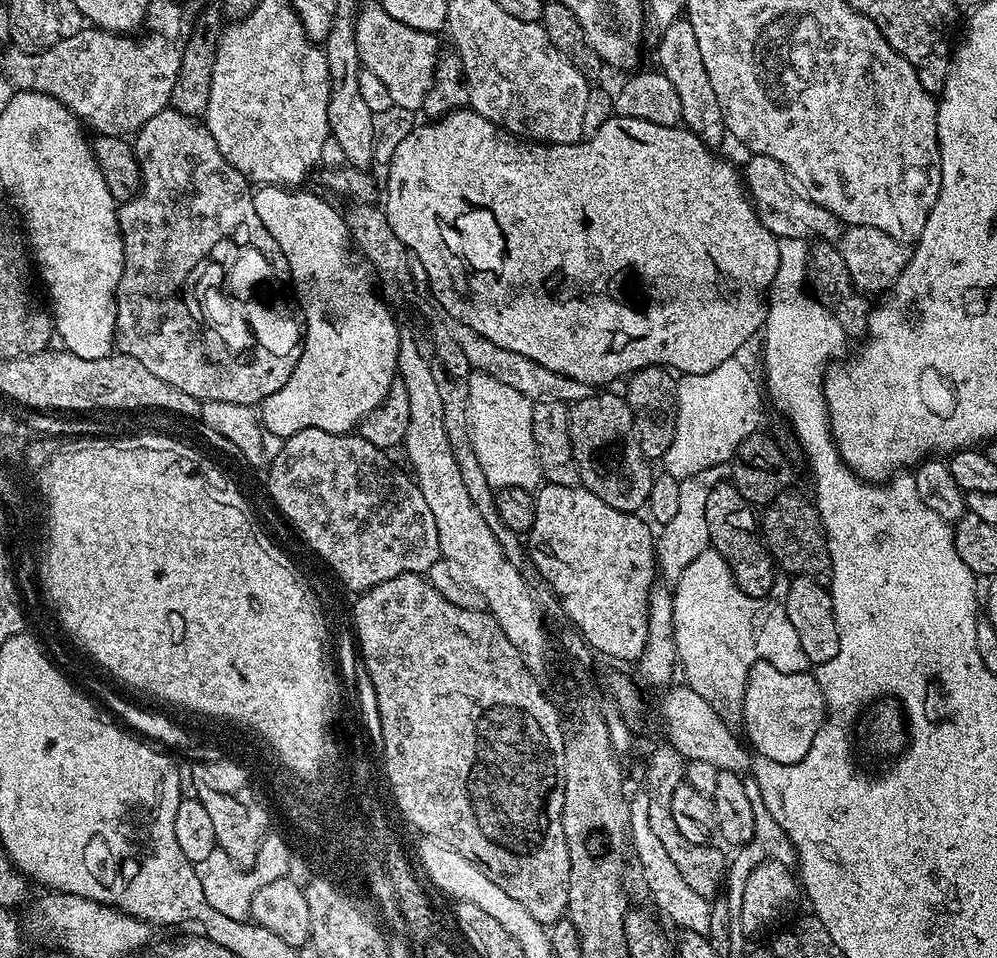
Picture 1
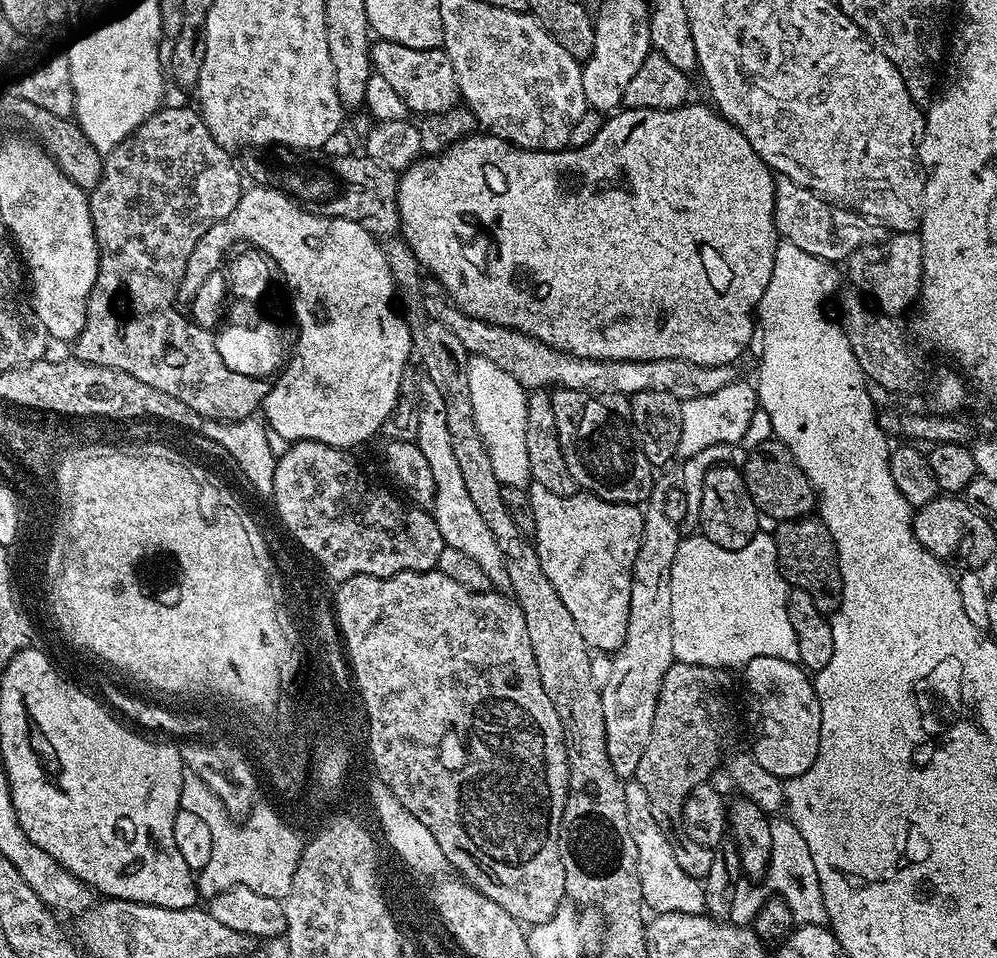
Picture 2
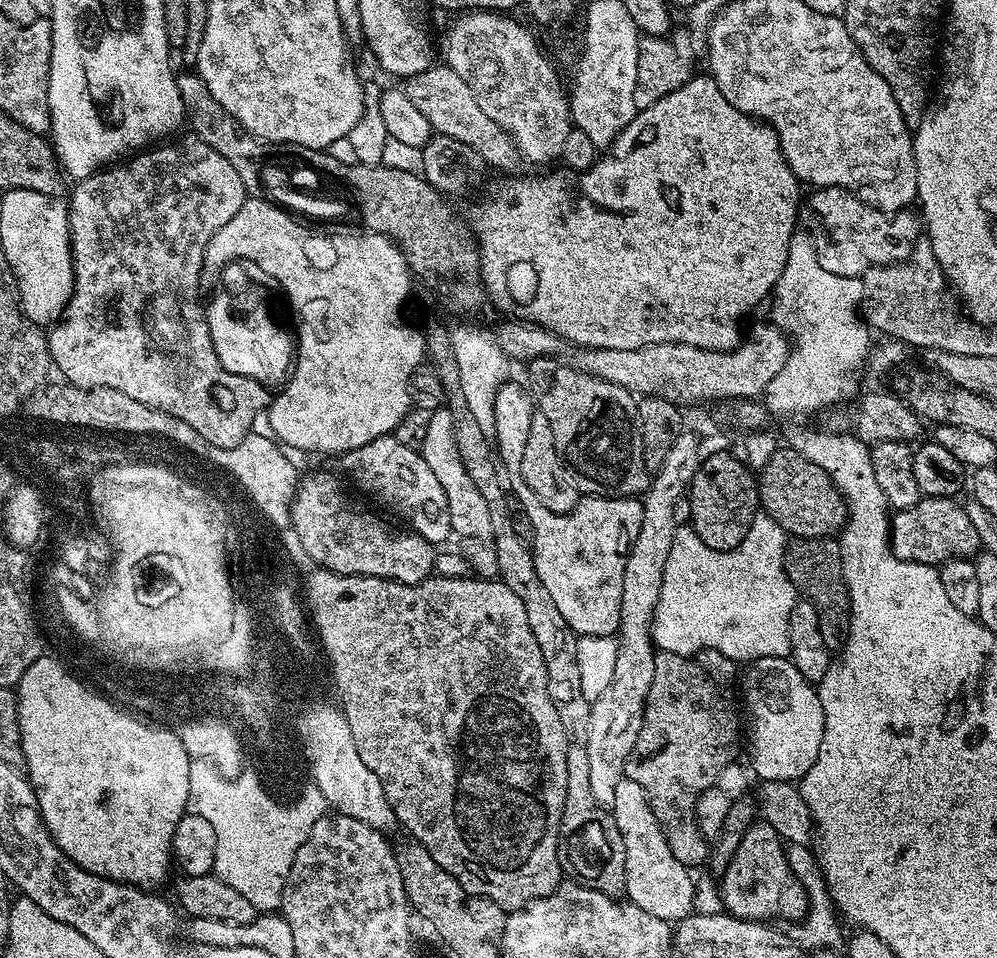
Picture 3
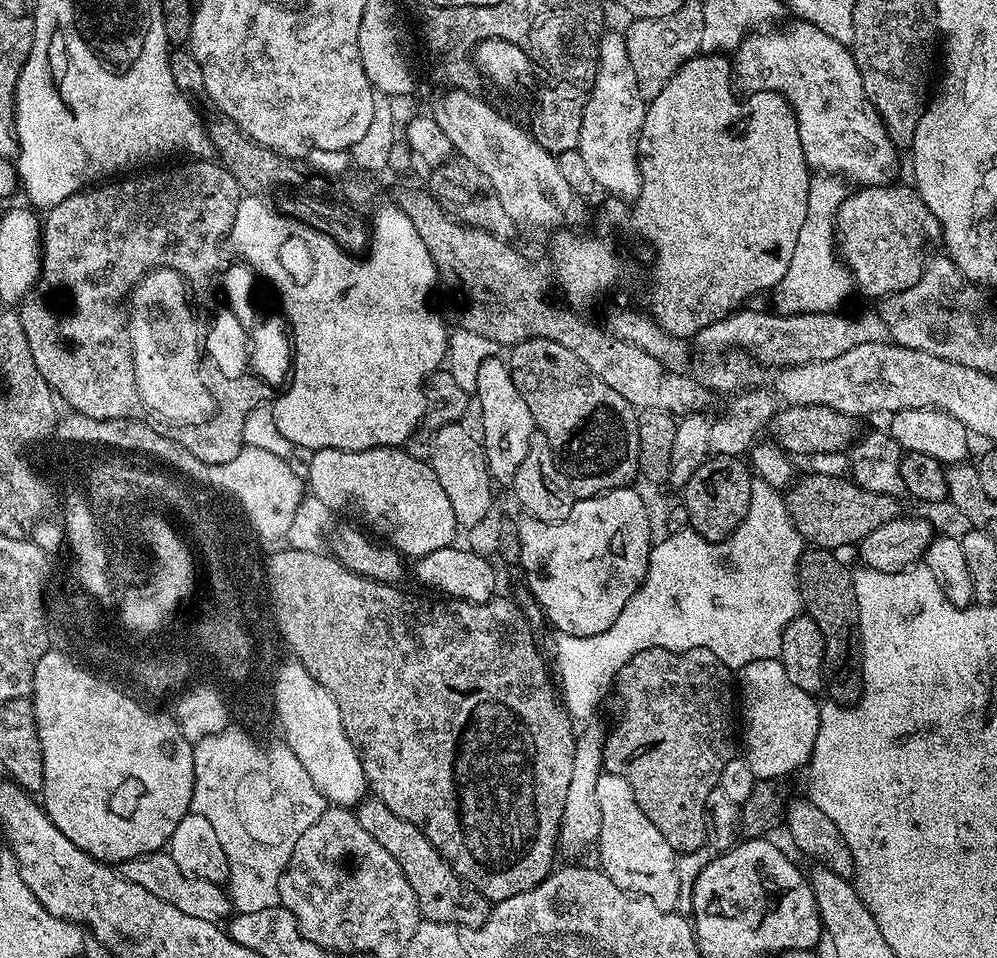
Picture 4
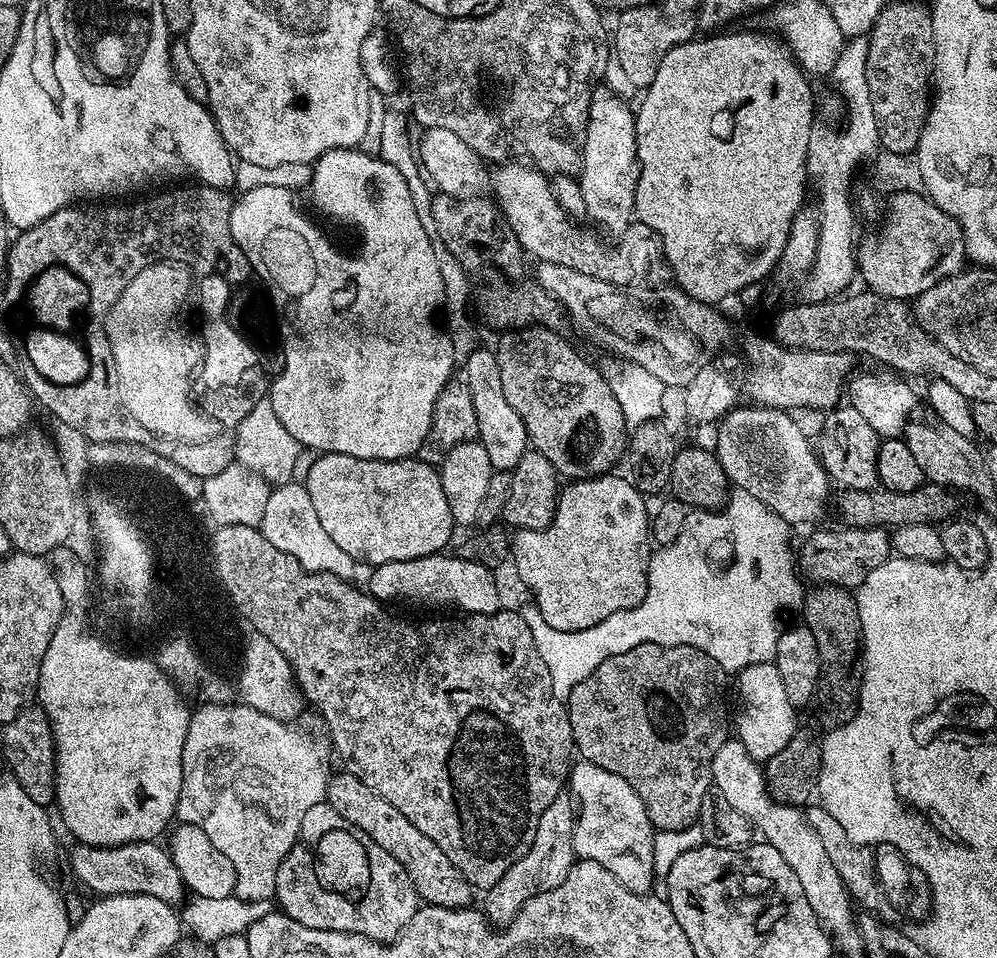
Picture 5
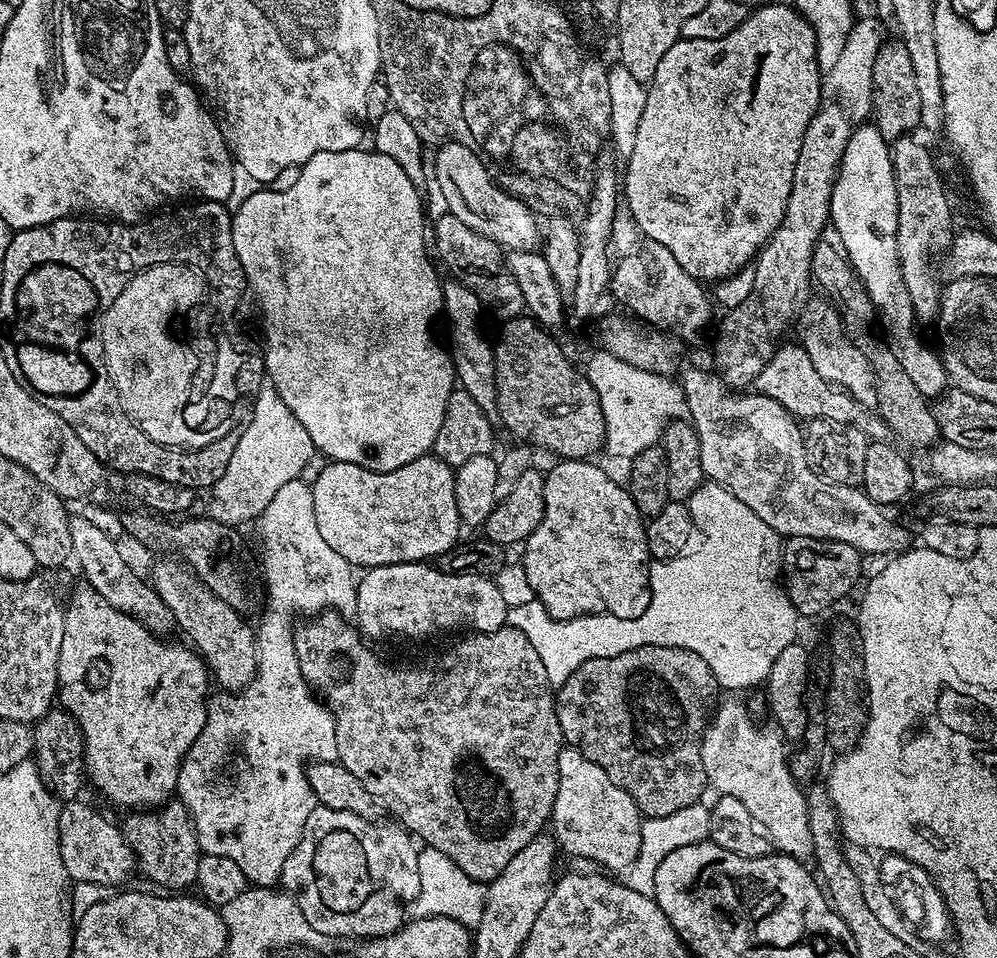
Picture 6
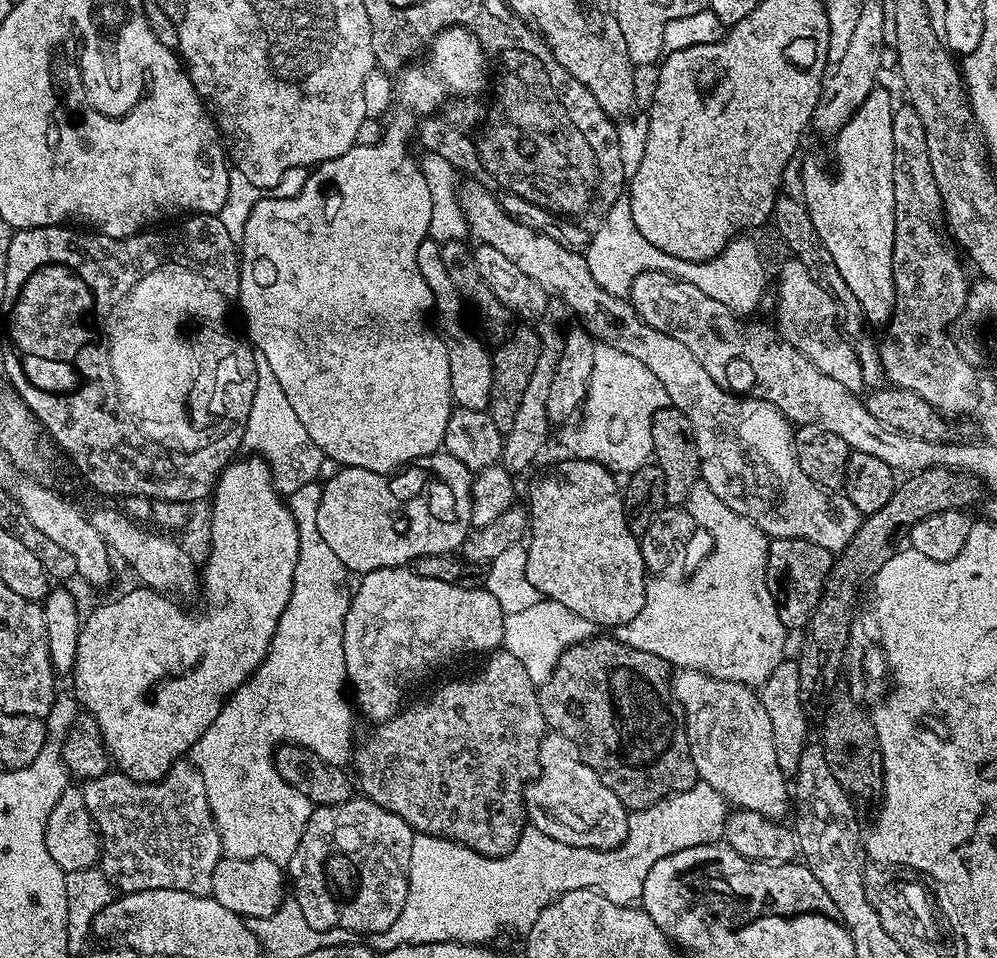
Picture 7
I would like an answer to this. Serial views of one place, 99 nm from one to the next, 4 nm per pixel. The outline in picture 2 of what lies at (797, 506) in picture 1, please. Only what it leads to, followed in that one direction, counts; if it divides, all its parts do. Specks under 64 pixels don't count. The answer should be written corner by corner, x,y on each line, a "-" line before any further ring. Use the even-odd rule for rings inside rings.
789,518
777,523
774,539
777,544
777,562
784,581
798,591
812,592
812,600
820,604
820,608
832,608
836,604
836,596
840,596
840,563
836,557
836,539
824,525
823,520
800,520

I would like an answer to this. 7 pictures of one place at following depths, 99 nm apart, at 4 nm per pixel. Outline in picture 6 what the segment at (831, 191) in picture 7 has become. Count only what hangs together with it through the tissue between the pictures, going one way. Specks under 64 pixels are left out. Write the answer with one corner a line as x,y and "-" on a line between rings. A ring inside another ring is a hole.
864,122
853,127
852,137
844,148
844,159
840,161
836,185
832,187
832,214
831,227
836,227
840,235
838,244
848,257
848,263
855,270
857,278
864,283
864,289
868,291
872,305
878,313
878,324
882,329
882,339
890,346
894,358
902,365
902,370
910,377
910,382
918,386
918,390
926,398
937,398
948,391
950,381
948,372
944,368
943,359
932,348
927,348
916,338
917,314
912,305
910,290
902,278
900,269
900,247
898,246
898,190
894,178
894,166
892,165
892,150
889,141
876,128
875,123

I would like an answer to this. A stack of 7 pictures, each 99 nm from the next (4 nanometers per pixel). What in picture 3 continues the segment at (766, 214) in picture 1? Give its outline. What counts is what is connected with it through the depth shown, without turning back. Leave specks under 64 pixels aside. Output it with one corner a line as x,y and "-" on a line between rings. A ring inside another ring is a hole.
816,188
813,193
809,200
807,197
803,201
798,216
814,242
818,262
822,262
822,267
830,270
830,274
863,277
864,272
871,268
883,264
897,264
908,259
917,240
921,239
922,220
915,211
883,212
881,208
868,203
867,199
861,198
857,193
849,192
846,188

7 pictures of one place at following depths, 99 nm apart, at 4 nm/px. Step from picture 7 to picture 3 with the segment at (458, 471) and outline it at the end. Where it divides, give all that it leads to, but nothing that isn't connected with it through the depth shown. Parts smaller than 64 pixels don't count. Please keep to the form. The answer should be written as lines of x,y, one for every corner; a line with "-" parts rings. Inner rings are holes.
392,434
379,436
366,446
343,453
339,457
340,466
362,489
378,496
398,512
413,531
431,544
443,545
442,542
451,538
453,533
446,492
420,452
413,445
410,447
396,438

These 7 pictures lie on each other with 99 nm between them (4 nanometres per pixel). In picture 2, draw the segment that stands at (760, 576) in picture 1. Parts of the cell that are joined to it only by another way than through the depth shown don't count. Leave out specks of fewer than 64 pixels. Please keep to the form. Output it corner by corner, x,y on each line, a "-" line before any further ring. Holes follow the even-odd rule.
728,462
719,463
706,474
702,484
698,528
707,540
726,550
742,550
742,546
746,546
756,537
762,516
756,510
754,498
750,498
750,490
746,490
743,471
739,467
731,466

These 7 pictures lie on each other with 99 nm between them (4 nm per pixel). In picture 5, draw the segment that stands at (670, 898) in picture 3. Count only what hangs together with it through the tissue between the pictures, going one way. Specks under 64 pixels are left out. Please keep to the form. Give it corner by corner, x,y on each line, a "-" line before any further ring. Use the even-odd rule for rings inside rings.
581,759
570,769
570,792
578,805
574,850
582,860
593,860
606,866
622,886
631,892
648,894
653,891
652,875
656,872
656,840
642,798
618,774
602,770
602,766

